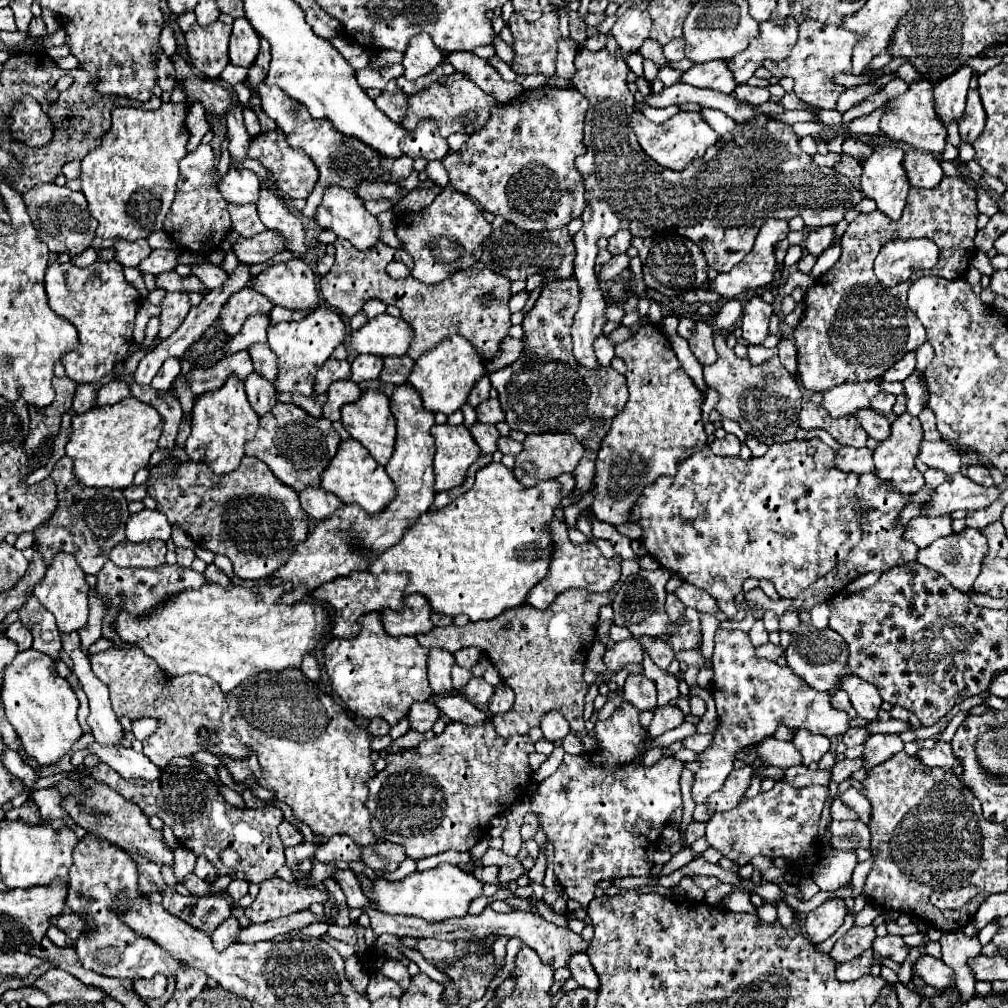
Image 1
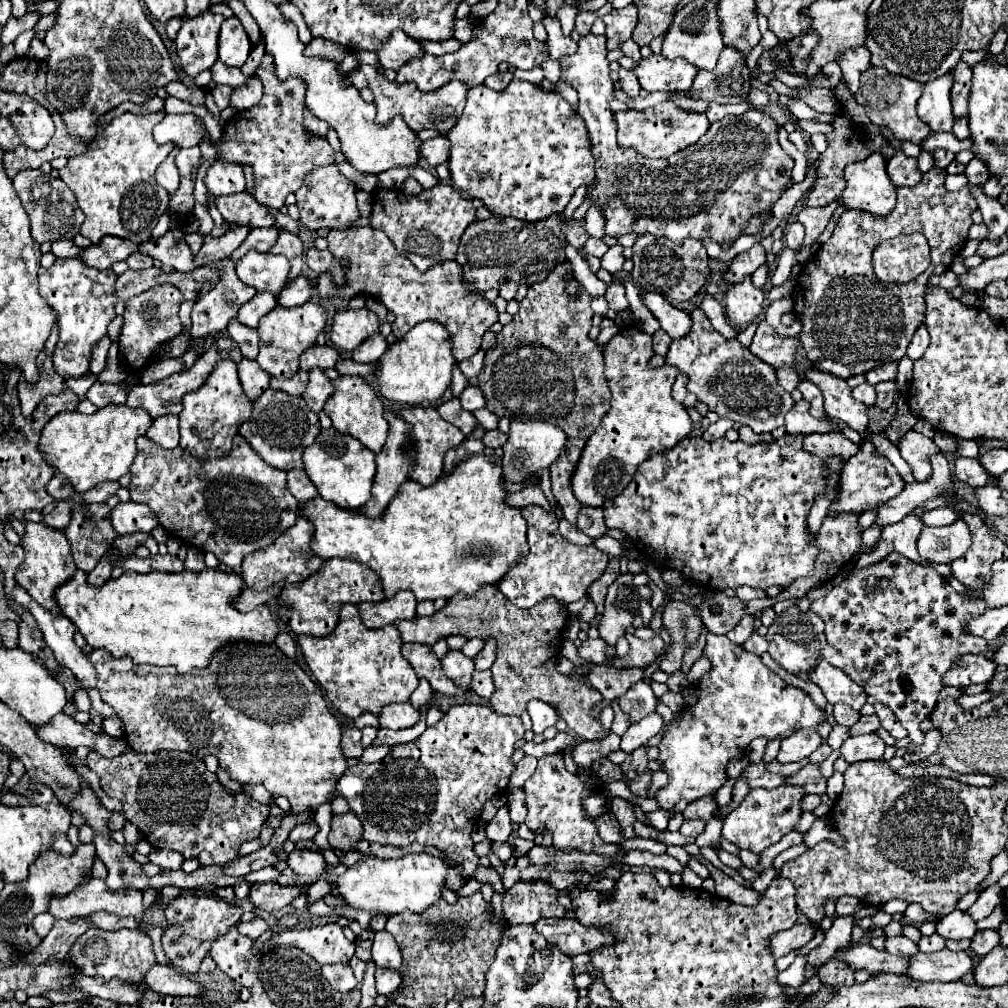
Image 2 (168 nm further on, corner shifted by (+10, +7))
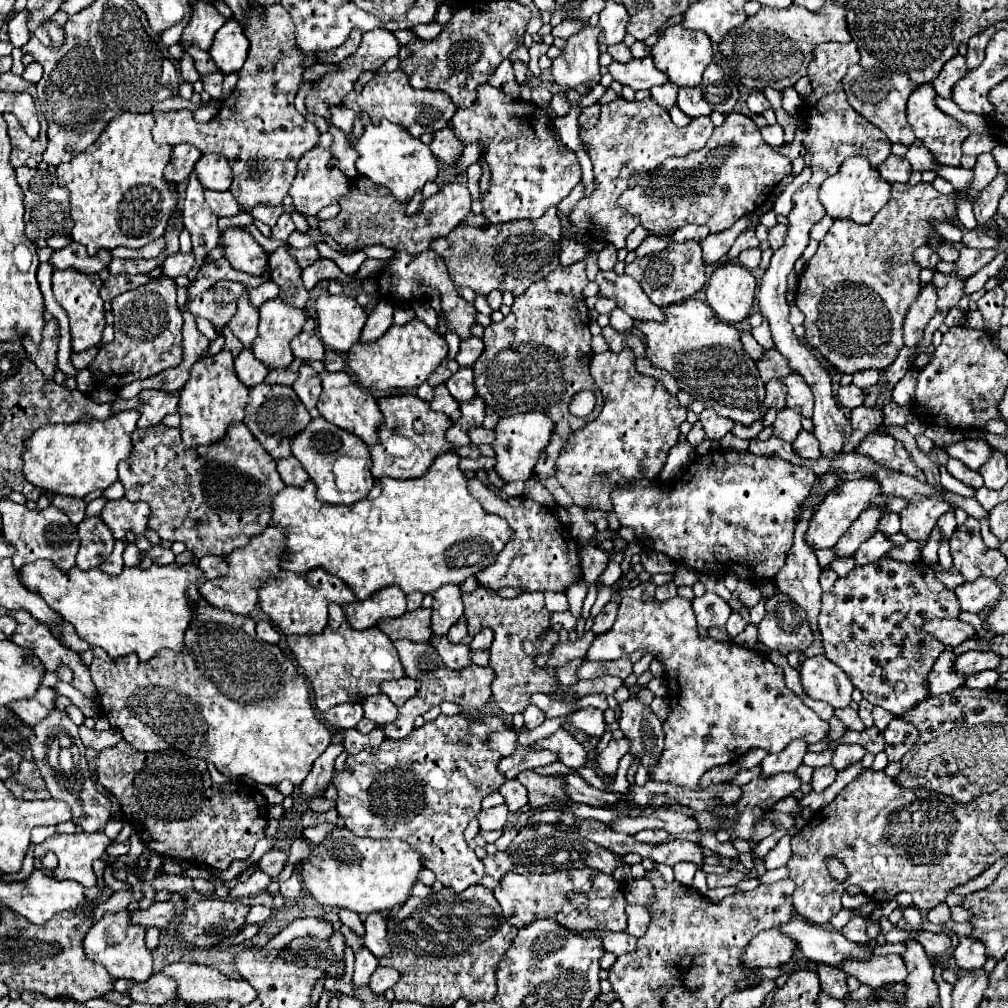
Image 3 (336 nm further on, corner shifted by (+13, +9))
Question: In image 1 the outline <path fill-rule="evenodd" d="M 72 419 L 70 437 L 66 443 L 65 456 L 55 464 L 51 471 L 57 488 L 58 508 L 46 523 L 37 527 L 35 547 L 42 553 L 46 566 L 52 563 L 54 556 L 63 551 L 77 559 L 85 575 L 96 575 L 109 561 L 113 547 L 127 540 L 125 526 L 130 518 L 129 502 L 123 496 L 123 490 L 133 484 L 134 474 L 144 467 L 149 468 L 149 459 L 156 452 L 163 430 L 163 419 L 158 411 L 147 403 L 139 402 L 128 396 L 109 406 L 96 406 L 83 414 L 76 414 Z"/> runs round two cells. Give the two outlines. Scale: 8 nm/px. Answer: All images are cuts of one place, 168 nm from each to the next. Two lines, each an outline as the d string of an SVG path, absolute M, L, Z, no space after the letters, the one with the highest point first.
M128 396L109 406L96 406L72 419L65 456L73 463L73 472L88 487L124 490L133 484L134 474L149 468L149 459L156 452L163 430L163 419L147 403Z
M68 456L62 457L51 471L57 488L58 508L46 523L37 527L35 547L42 553L46 566L52 563L54 556L63 551L77 559L85 575L96 575L109 561L113 547L127 540L125 526L130 518L129 502L121 489L88 487L76 478L73 463Z

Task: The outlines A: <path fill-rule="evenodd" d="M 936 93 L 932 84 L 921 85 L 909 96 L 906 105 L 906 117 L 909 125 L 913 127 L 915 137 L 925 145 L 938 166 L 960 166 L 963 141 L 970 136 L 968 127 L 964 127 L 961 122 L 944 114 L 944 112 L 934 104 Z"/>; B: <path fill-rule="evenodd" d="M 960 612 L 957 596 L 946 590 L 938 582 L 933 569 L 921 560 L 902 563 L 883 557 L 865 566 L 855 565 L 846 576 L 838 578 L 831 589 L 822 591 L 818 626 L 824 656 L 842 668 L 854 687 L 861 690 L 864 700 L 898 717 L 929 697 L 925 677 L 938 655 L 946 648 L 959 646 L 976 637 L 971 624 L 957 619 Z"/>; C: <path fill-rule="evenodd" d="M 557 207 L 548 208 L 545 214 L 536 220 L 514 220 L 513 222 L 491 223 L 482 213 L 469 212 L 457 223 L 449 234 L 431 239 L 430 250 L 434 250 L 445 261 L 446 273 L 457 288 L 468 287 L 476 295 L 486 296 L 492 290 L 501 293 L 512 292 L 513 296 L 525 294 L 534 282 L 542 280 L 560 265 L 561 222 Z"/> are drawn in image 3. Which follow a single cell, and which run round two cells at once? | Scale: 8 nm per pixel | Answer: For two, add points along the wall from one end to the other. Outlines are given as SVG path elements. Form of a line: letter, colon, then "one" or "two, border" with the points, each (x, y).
A: one
B: two, border (956, 619), (929, 619), (920, 628), (923, 632), (947, 647)
C: one

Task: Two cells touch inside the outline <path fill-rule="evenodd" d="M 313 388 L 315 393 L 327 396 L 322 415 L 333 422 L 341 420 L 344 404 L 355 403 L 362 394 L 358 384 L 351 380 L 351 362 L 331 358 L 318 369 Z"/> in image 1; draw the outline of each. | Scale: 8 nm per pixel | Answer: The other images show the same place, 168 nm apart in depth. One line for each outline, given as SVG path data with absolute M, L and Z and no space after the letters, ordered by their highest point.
M328 358L328 361L317 371L313 385L314 392L326 394L330 384L348 379L351 379L351 362Z
M351 379L333 382L328 386L325 394L327 401L322 407L322 415L333 422L341 420L341 407L344 404L355 403L360 399L361 394L358 384Z

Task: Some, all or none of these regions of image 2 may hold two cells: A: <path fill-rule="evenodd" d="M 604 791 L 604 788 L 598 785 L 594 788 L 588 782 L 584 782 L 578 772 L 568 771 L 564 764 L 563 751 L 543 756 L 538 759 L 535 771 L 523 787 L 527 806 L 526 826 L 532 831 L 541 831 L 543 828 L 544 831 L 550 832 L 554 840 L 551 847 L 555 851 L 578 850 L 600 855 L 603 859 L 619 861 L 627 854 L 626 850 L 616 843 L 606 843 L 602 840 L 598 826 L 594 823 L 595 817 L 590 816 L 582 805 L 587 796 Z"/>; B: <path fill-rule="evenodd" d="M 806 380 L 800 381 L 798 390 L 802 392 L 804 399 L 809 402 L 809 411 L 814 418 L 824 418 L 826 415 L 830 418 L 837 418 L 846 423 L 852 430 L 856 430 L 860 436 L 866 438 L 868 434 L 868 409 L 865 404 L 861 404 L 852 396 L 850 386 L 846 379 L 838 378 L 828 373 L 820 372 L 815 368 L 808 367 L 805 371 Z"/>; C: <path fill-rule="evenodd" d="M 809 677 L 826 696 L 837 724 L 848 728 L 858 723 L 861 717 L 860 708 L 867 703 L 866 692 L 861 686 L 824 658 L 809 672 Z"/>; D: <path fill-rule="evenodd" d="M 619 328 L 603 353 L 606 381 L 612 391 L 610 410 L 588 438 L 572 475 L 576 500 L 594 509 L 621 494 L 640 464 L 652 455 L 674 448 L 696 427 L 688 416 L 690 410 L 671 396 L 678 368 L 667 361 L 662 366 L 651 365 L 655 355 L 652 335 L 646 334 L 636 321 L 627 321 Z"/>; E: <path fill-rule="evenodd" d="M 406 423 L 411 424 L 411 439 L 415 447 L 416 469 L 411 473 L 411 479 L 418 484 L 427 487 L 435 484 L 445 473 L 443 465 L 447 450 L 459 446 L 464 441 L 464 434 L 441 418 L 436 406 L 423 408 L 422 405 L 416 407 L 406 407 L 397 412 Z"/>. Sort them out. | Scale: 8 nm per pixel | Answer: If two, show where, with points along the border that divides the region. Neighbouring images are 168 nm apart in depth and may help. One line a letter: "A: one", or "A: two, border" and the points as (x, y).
A: one
B: two, border (806, 379), (812, 381), (821, 391), (826, 414)
C: two, border (831, 706), (837, 701), (842, 701), (858, 711)
D: one
E: one

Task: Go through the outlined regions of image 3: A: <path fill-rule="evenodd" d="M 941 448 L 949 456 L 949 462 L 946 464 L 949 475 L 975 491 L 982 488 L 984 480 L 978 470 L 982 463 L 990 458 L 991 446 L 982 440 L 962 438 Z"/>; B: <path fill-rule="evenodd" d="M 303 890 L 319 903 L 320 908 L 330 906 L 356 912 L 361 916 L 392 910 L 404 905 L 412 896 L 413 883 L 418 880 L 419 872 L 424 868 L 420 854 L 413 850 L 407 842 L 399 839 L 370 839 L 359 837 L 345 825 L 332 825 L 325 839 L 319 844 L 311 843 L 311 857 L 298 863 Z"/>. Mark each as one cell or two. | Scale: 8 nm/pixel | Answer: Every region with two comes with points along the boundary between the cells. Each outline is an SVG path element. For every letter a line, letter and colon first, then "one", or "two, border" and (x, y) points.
A: two, border (949, 459), (952, 457), (962, 461), (971, 469), (977, 471)
B: one

